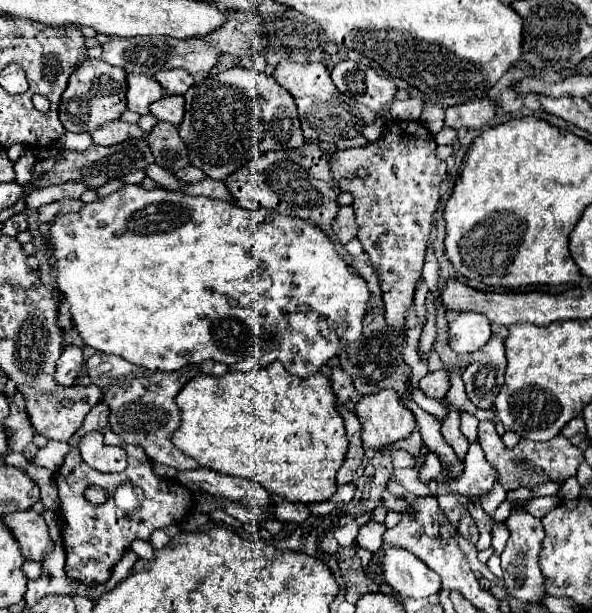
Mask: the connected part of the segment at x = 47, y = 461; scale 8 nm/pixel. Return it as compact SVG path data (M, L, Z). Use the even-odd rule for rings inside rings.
M49 440L45 448L41 448L33 458L31 462L35 466L43 466L43 468L49 468L51 472L57 472L57 468L61 466L65 454L69 452L69 444L67 442L53 442Z

